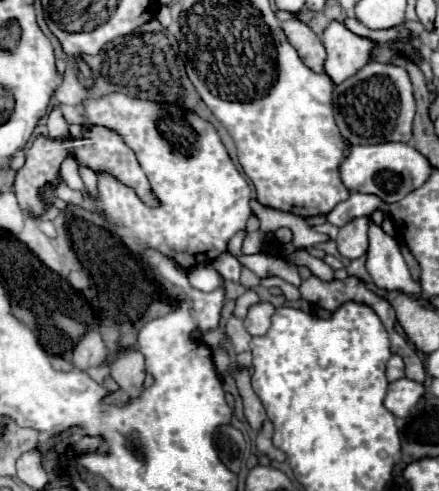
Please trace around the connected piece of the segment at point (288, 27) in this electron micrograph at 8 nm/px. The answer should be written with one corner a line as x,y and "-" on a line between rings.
288,20
282,24
282,30
300,54
302,62
312,70
312,72
324,72
324,62
326,62
326,50
320,42
320,38
300,20

